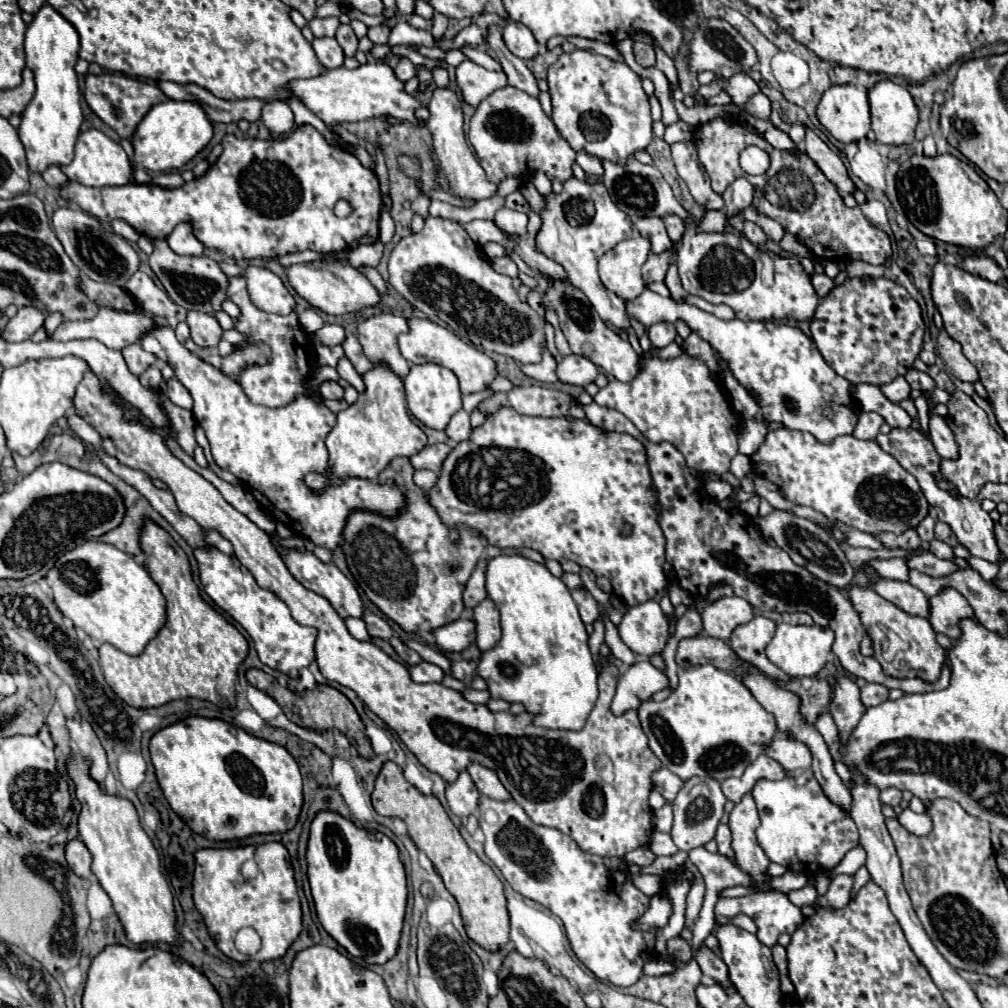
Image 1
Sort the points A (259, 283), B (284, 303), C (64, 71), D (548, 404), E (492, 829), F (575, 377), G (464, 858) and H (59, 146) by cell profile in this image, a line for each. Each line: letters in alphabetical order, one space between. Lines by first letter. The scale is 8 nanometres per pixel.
A B
C H
D
E
F
G

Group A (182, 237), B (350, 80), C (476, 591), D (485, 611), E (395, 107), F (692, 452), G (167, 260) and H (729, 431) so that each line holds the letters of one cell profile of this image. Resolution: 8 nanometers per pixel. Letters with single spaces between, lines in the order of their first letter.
A
B E
C
D
F H
G

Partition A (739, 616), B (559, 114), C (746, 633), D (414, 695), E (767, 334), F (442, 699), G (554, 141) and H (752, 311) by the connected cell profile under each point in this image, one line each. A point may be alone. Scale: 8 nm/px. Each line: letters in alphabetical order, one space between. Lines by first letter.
A
B
C
D F
E
G
H

